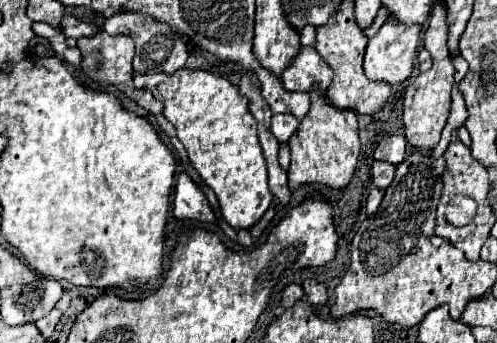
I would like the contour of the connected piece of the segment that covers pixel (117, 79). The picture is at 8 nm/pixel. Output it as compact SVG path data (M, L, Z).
M104 31L96 33L94 37L84 37L78 39L78 49L82 51L82 71L98 85L114 85L116 89L120 89L128 99L136 101L136 97L132 95L130 85L132 83L132 59L134 59L134 41L130 37L124 35L108 35Z

